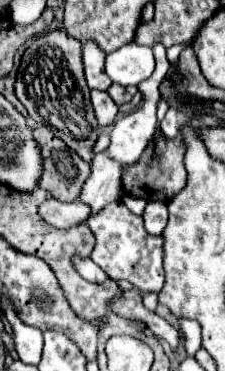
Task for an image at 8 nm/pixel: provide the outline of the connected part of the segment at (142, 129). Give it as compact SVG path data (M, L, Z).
M153 44L153 54L155 54L155 62L157 68L153 72L153 76L149 80L145 80L143 84L139 84L139 90L143 92L145 100L139 106L139 110L133 110L133 114L125 114L121 120L117 120L117 126L113 126L111 130L111 144L107 150L99 152L93 156L91 162L91 174L87 178L87 182L83 184L83 192L81 192L81 202L89 204L93 214L99 212L101 208L105 208L107 204L111 204L113 200L119 198L119 190L121 190L121 174L133 164L137 162L137 158L141 158L141 154L145 152L145 146L149 146L149 142L155 136L157 130L157 118L155 118L155 106L159 100L159 84L161 80L169 74L169 60L167 60L167 48L161 44Z

